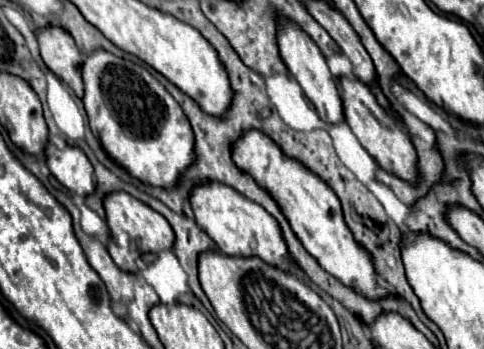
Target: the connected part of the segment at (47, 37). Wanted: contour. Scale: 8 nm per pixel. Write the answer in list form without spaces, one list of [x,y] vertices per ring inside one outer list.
[[[47,26],[37,32],[39,54],[47,68],[65,80],[75,94],[83,96],[83,82],[81,82],[81,62],[83,56],[75,46],[71,34],[61,26]]]

